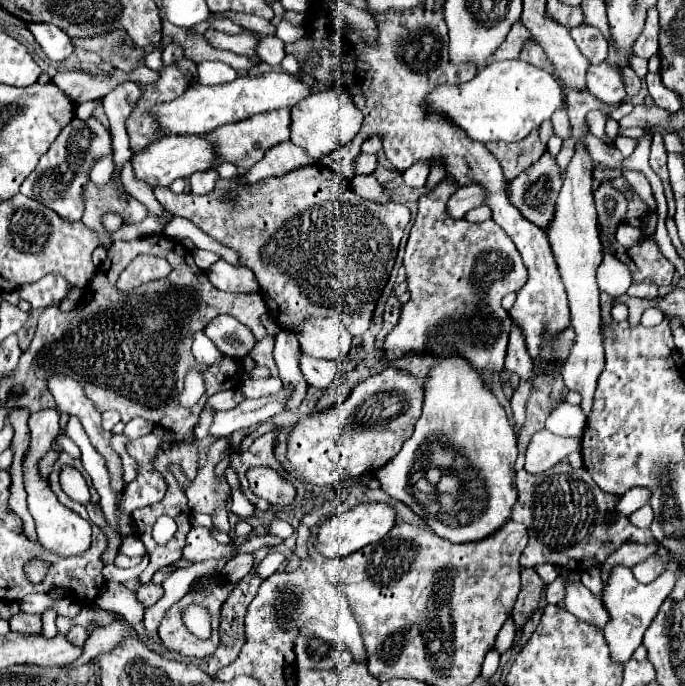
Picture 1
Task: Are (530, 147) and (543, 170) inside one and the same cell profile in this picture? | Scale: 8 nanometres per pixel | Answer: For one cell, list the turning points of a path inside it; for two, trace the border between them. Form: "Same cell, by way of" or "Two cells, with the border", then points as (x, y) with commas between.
Two cells, with the border (509, 182), (519, 177), (520, 173), (523, 173), (530, 165), (536, 164), (536, 161), (539, 161), (540, 157), (543, 157), (547, 150)

